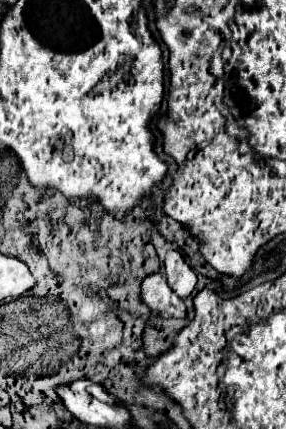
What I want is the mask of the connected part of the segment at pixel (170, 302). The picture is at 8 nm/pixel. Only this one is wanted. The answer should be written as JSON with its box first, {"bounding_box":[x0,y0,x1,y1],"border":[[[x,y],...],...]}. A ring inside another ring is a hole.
{"bounding_box":[141,274,187,318],"border":[[[151,274],[141,284],[141,298],[143,302],[153,308],[161,316],[173,316],[173,318],[185,318],[187,306],[185,300],[179,298],[167,284],[165,274]]]}

